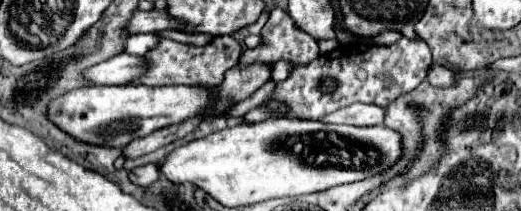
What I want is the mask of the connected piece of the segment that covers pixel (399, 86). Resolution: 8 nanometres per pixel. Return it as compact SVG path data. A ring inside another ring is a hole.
M352 43L320 55L308 65L294 65L288 79L276 83L268 101L278 101L288 107L286 117L320 119L340 107L352 103L372 103L378 107L390 105L396 97L410 93L426 79L426 69L432 65L432 55L426 43L394 43L394 45L366 45Z

